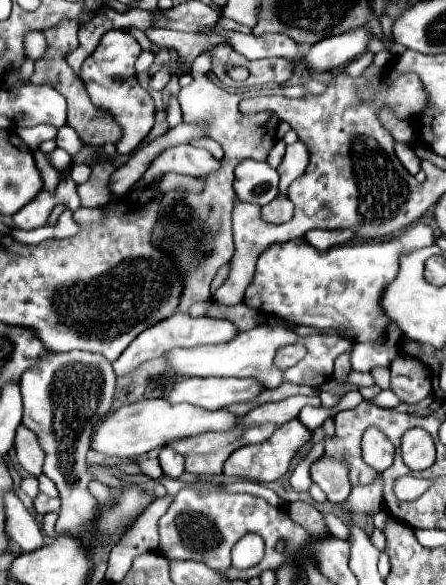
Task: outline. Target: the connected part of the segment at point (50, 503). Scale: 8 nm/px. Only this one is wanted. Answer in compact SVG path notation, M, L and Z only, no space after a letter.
M39 493L37 499L35 499L35 511L41 513L41 515L45 515L49 511L59 511L59 505L61 505L59 499L51 499L45 493Z

